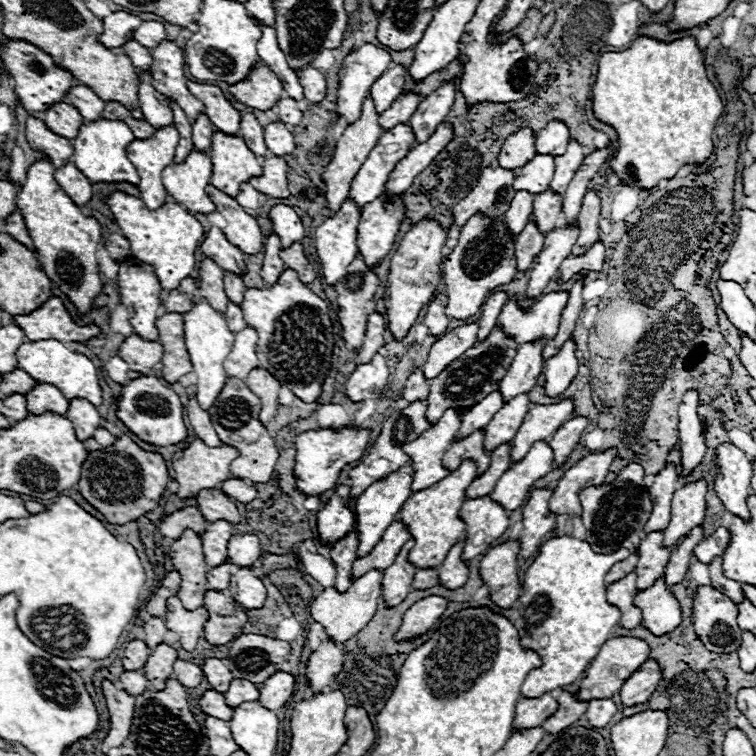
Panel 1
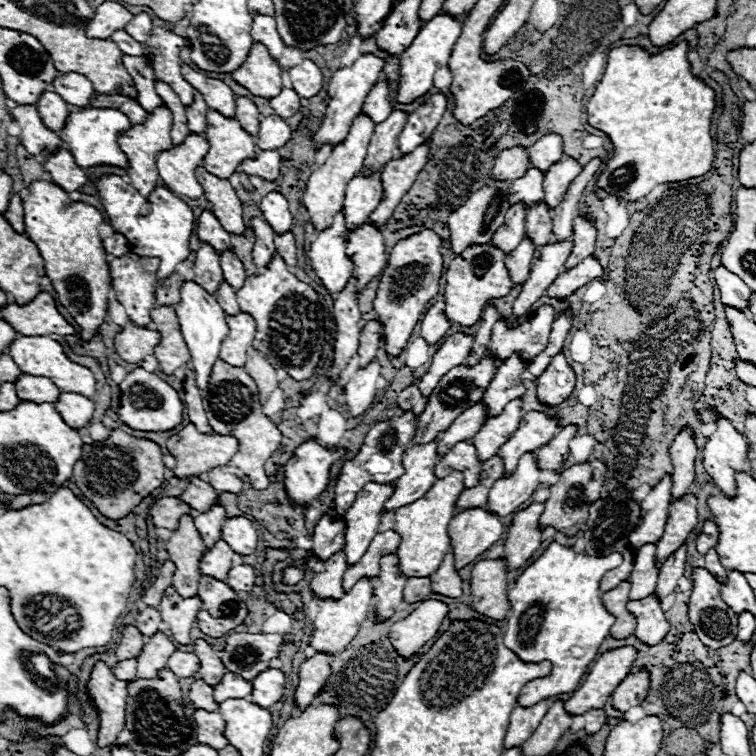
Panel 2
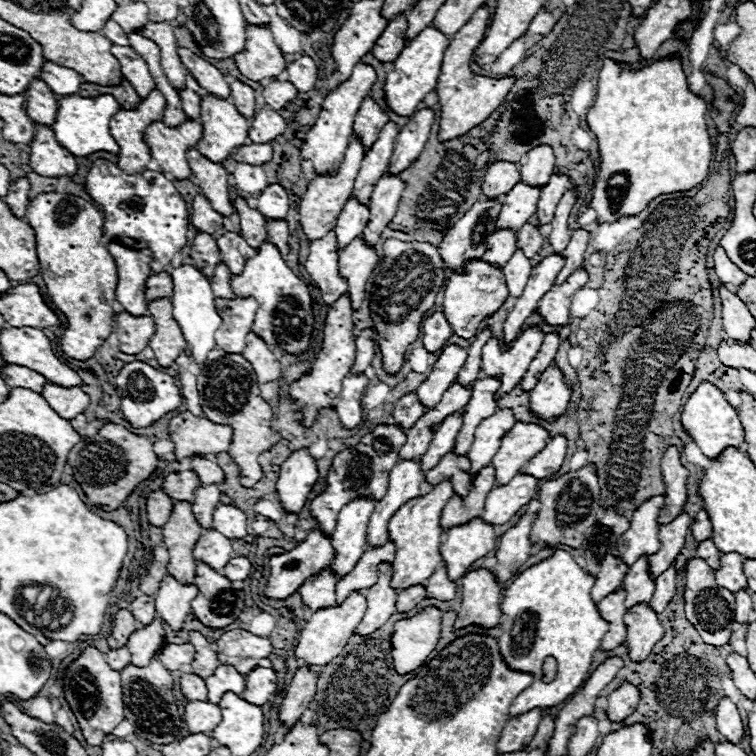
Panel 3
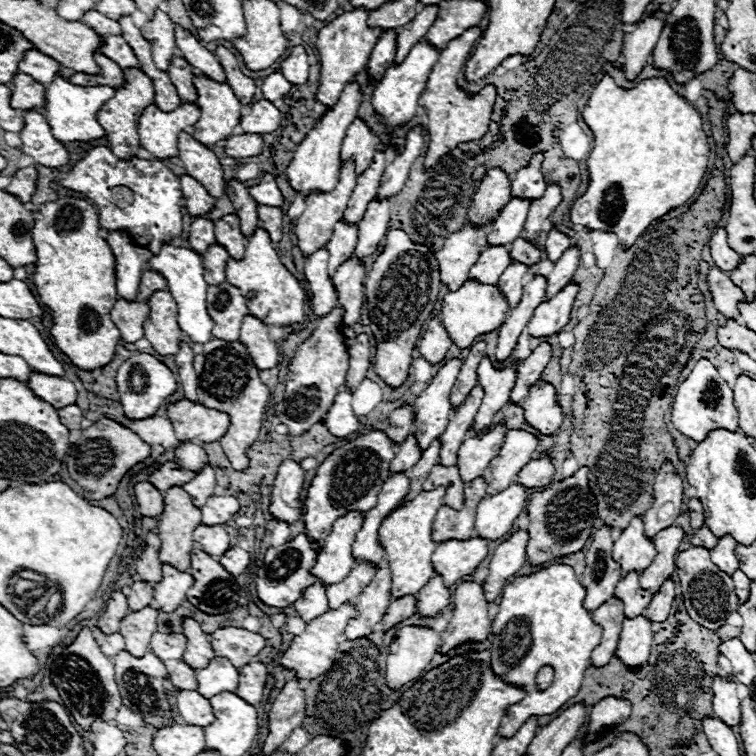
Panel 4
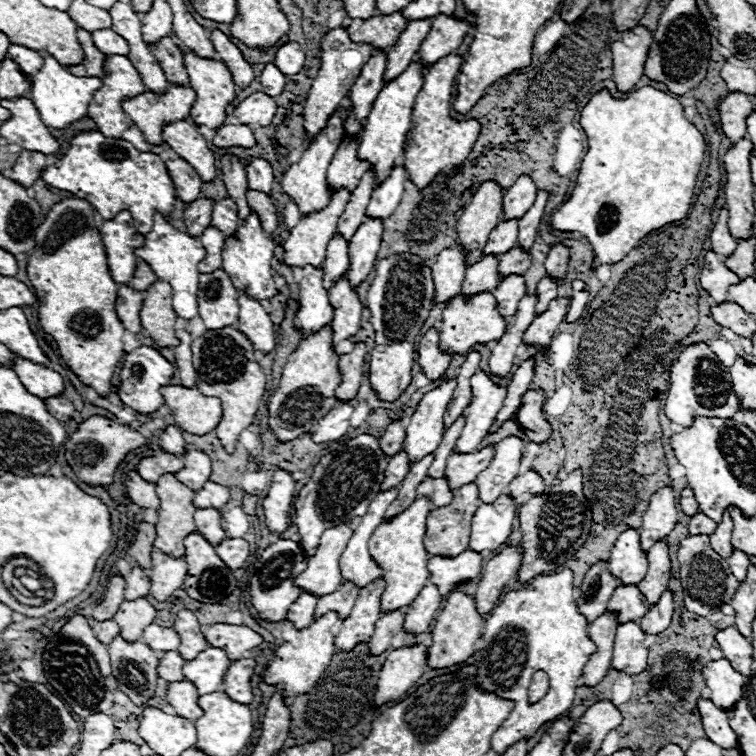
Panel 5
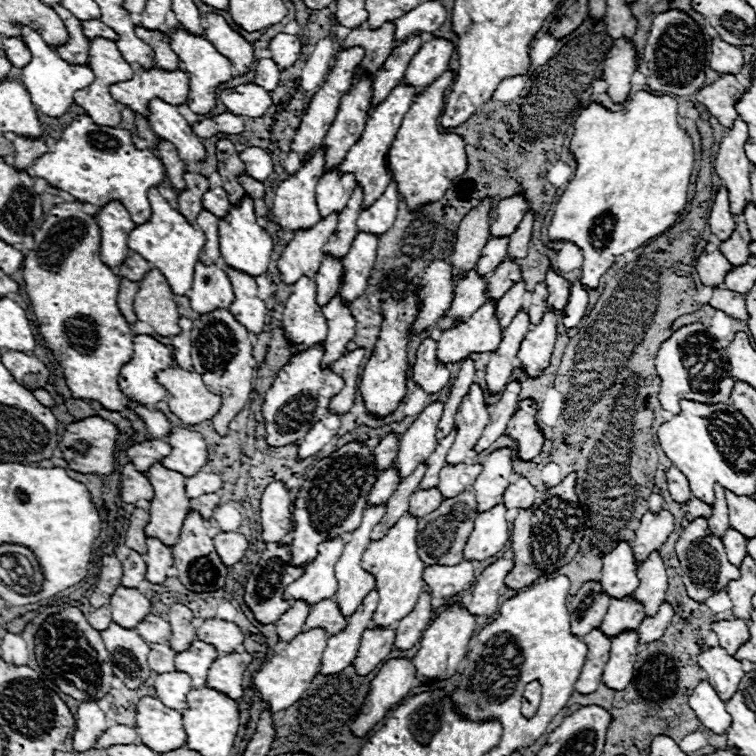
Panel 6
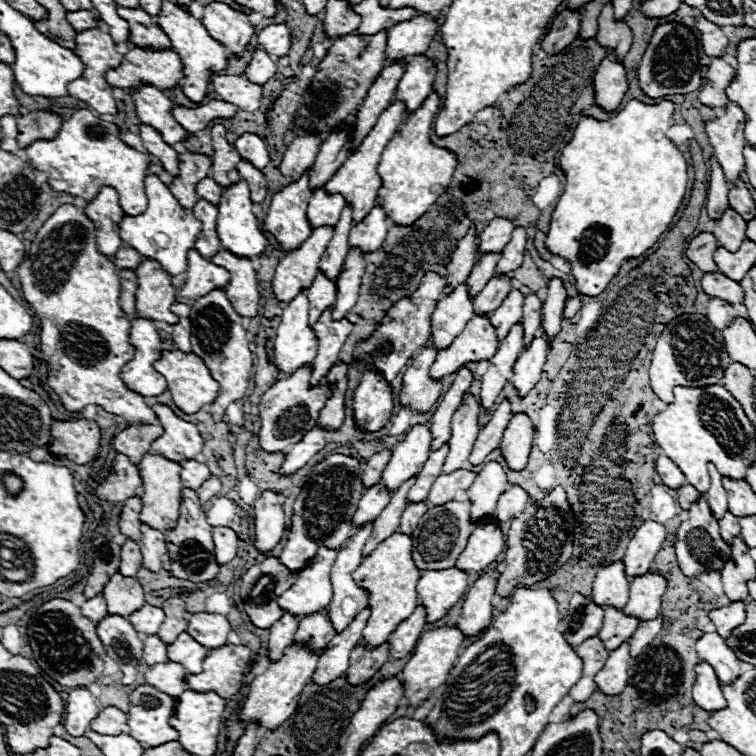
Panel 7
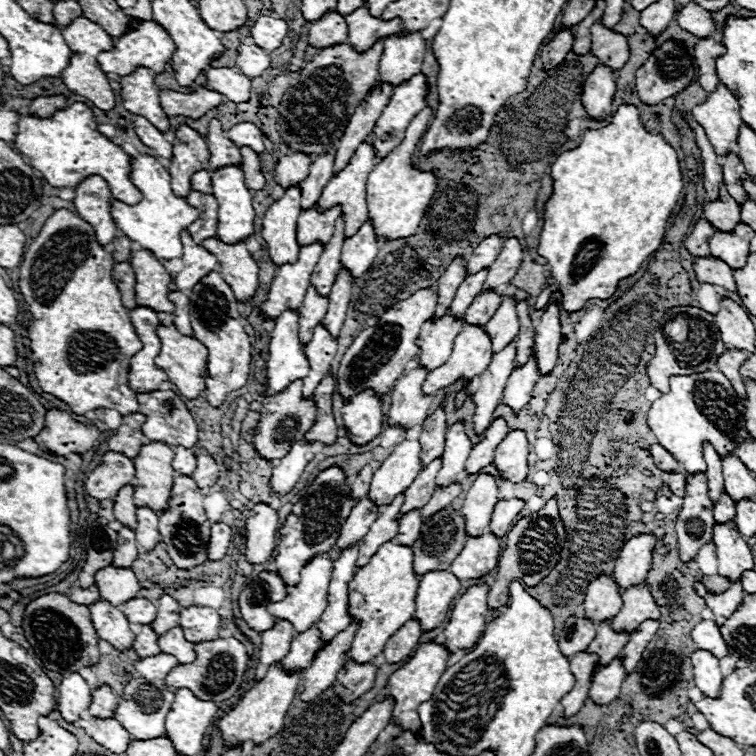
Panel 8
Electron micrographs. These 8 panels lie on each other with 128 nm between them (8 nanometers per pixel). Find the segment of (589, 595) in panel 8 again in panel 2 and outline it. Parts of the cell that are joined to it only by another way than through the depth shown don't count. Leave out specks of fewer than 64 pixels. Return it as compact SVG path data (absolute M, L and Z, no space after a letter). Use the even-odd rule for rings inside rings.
M664 476L658 486L650 490L646 500L642 502L642 518L638 520L638 526L634 532L630 532L630 546L634 550L642 548L644 544L658 544L662 538L666 520L668 520L668 508L670 508L670 494L672 482L670 476Z

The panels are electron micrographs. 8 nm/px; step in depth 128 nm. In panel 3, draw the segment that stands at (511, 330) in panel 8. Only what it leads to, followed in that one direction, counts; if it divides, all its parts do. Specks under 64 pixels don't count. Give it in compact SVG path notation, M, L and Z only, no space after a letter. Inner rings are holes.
M516 250L512 254L512 258L506 262L506 266L502 268L502 274L506 278L506 286L508 286L510 298L520 298L520 294L522 294L526 282L528 282L530 272L532 272L530 260L524 256L522 250Z

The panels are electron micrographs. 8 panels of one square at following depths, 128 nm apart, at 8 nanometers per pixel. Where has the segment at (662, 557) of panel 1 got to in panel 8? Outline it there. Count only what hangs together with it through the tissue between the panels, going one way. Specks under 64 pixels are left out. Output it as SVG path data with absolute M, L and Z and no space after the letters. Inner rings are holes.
M602 622L596 626L596 638L588 646L590 654L598 654L598 668L608 666L628 642L628 634L616 634L610 622Z

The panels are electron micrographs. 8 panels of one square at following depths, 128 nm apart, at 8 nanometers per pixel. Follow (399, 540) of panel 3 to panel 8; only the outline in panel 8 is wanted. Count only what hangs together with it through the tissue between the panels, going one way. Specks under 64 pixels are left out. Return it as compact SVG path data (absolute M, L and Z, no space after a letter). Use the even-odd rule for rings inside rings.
M386 542L378 548L378 552L370 558L370 562L356 570L350 582L350 598L348 598L348 612L354 622L360 624L350 650L346 652L348 660L358 664L366 664L376 654L380 654L386 642L410 620L414 618L416 610L416 590L418 590L418 576L412 570L412 550L408 546Z

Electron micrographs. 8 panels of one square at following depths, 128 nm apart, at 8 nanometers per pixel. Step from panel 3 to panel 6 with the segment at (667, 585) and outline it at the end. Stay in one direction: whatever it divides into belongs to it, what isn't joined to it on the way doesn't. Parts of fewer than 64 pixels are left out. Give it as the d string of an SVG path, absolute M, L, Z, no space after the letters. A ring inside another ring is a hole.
M662 602L658 614L646 616L646 618L642 620L642 624L638 626L640 646L642 646L642 644L650 644L650 642L662 638L662 634L666 632L672 616L674 616L674 610L672 610L672 606L670 606L668 602Z

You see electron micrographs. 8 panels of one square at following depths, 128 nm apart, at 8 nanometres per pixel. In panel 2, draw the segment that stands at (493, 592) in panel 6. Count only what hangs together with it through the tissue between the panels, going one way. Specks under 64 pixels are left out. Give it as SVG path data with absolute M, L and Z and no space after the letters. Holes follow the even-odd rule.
M532 504L526 510L514 514L514 522L504 542L504 558L508 572L520 568L540 548L542 530L538 528L538 520L542 516L542 510L544 504Z

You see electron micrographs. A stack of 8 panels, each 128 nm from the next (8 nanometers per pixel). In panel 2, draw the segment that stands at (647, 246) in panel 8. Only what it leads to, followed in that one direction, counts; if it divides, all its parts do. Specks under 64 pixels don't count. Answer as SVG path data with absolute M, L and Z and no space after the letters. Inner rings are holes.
M680 42L674 48L654 56L638 46L610 50L602 80L586 104L588 124L608 134L614 146L612 158L606 164L606 170L598 176L596 186L620 200L638 202L660 184L704 176L714 162L714 140L710 136L710 118L714 114L714 106L714 92L702 80L692 76L688 64L688 42Z

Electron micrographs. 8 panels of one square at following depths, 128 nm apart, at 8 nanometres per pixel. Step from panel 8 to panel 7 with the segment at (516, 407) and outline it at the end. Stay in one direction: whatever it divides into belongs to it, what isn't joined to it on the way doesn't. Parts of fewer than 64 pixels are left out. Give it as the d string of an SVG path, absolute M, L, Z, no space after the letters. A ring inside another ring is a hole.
M536 336L530 348L526 348L516 360L512 368L512 384L518 390L520 398L524 398L528 390L532 390L540 380L542 368L546 364L546 356L548 356L548 340L546 336Z

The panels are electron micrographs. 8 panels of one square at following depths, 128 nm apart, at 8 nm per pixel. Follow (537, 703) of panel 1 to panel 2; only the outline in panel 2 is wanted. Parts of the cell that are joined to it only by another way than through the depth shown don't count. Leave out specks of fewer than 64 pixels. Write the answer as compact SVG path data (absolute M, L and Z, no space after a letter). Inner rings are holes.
M542 700L530 708L516 706L510 714L510 724L504 738L504 750L508 750L510 746L522 746L534 734L540 720L546 716L548 706L550 706L550 700Z

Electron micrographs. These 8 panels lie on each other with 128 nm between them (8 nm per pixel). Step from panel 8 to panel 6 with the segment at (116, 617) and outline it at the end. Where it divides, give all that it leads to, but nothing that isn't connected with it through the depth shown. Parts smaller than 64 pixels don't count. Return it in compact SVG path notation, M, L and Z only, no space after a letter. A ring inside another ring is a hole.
M112 622L106 630L100 632L106 644L106 650L112 656L114 674L130 688L140 688L150 676L150 668L146 656L150 646L136 634L136 630L128 630Z

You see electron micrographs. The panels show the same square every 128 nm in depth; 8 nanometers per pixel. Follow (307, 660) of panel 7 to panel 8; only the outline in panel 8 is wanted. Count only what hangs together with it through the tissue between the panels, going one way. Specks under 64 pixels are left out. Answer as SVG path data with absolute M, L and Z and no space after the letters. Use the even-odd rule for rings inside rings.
M280 664L270 666L270 670L266 672L266 676L252 690L248 690L242 696L242 700L238 702L238 706L234 710L230 710L226 716L222 716L216 722L226 748L240 746L240 744L244 744L248 740L254 742L254 744L262 744L266 738L274 736L282 728L282 724L284 724L284 716L286 716L286 712L290 708L290 702L292 702L294 694L296 694L300 674L302 672L286 674L280 668Z

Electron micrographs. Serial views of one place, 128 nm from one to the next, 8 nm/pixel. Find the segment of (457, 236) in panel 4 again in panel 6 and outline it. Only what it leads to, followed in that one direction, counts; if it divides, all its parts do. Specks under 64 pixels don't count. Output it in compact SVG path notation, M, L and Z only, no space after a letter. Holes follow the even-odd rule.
M444 260L432 262L424 270L418 286L420 286L418 298L422 298L422 310L418 310L418 318L410 328L410 336L424 332L428 326L434 326L448 310L454 294L452 264Z

